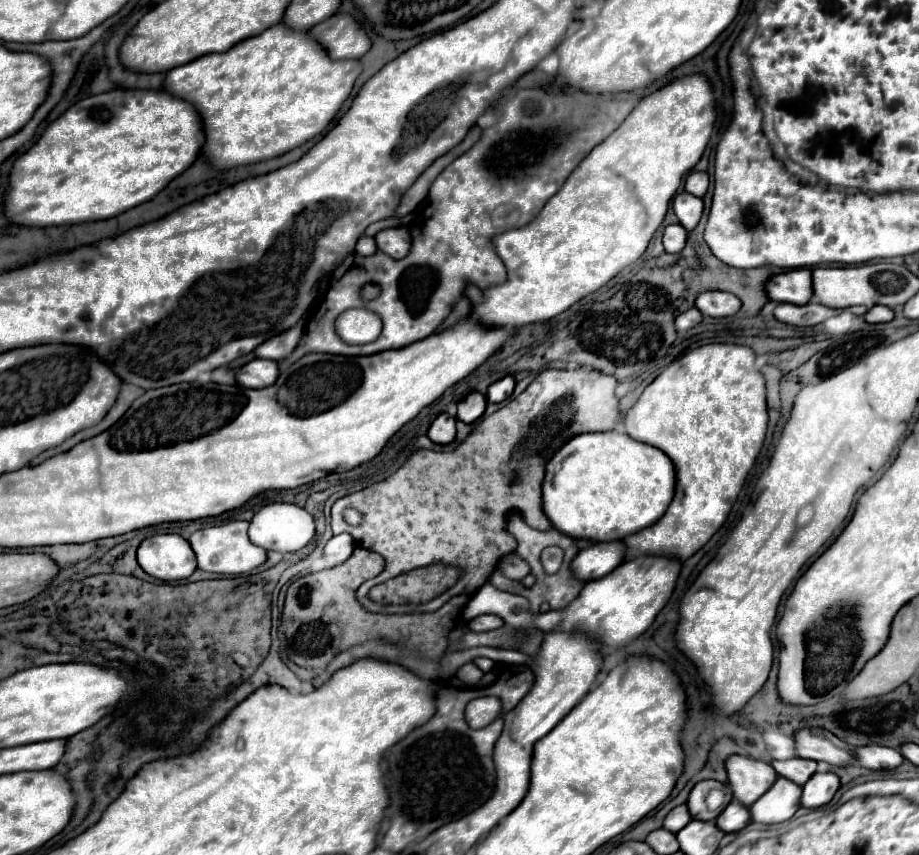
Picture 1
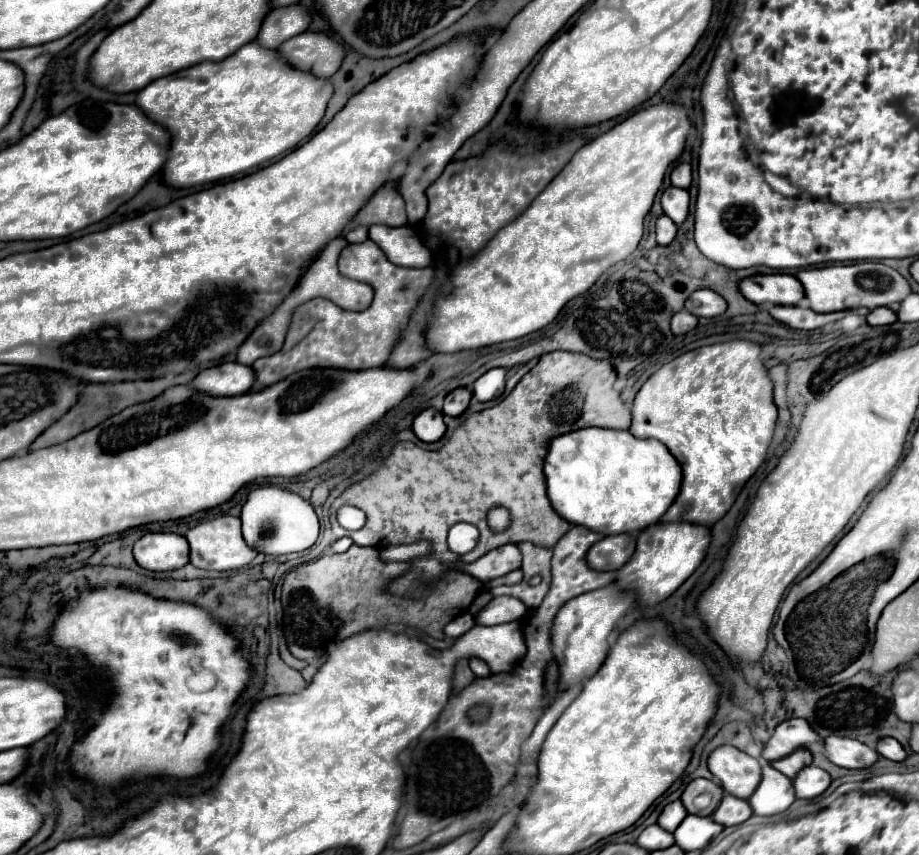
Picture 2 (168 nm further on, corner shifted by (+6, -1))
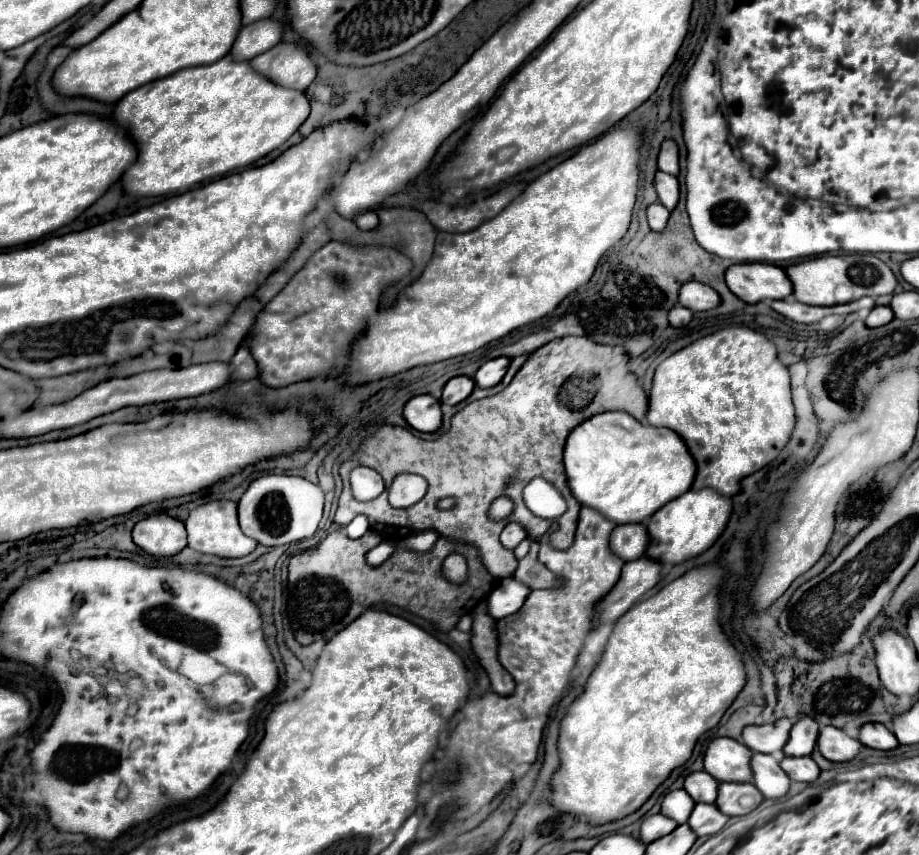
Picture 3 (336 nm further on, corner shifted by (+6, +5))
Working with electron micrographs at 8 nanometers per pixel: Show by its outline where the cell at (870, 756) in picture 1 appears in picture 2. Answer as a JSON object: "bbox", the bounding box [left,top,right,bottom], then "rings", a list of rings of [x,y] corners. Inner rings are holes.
{"bbox":[825,736,879,768],"rings":[[[843,736],[825,738],[825,756],[841,768],[869,768],[879,758],[875,748]]]}

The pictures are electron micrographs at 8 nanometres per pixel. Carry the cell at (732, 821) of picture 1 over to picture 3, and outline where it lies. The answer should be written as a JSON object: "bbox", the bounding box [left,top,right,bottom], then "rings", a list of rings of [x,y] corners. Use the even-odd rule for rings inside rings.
{"bbox":[715,784,763,816],"rings":[[[719,784],[719,796],[715,800],[717,808],[727,816],[745,816],[761,804],[763,796],[753,784]]]}

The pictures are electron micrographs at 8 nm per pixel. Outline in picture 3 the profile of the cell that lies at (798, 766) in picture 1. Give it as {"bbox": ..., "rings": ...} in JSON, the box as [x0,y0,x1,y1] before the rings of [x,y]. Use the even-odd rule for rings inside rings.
{"bbox":[783,716,819,756],"rings":[[[801,716],[791,728],[791,736],[783,748],[783,754],[785,756],[807,756],[807,754],[811,754],[815,744],[817,744],[817,734],[819,734],[819,724],[809,716]]]}

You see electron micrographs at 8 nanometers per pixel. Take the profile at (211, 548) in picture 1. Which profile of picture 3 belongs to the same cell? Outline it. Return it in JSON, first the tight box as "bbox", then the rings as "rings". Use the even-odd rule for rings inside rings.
{"bbox":[185,500,257,558],"rings":[[[215,500],[209,504],[203,504],[199,508],[195,508],[187,522],[185,522],[187,534],[189,534],[189,548],[201,554],[213,554],[213,556],[221,556],[221,558],[241,558],[247,556],[255,550],[257,542],[247,538],[237,522],[237,504],[229,502],[229,500]]]}

